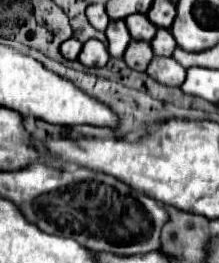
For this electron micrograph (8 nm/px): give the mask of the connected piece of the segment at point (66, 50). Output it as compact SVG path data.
M69 38L67 42L63 42L63 46L59 48L59 52L61 52L61 56L63 58L67 58L67 60L75 60L77 58L77 54L81 52L81 42L77 42L75 38Z

